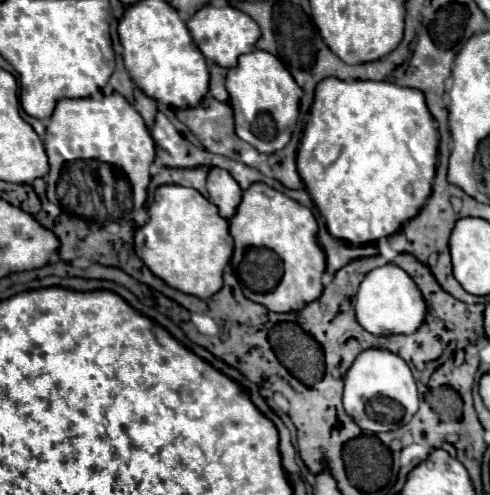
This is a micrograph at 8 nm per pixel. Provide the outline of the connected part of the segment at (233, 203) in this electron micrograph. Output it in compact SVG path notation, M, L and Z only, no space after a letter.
M214 167L208 173L208 199L218 207L220 217L230 219L240 205L242 189L228 171Z

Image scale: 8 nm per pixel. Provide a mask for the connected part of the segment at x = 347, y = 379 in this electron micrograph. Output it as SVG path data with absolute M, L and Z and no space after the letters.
M386 349L360 353L344 375L344 409L360 429L370 433L392 431L406 425L418 411L418 389L406 361Z

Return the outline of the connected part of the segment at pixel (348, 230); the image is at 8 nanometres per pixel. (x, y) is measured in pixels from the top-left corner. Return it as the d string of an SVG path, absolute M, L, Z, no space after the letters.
M328 77L316 87L310 121L298 149L298 173L336 239L366 245L398 232L424 207L432 191L436 161L438 129L422 91L386 81L340 81L336 77Z

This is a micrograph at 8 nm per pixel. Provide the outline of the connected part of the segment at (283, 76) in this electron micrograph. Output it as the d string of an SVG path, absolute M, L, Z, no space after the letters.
M254 49L252 53L246 53L238 59L238 65L232 67L228 71L228 77L226 77L226 89L230 93L230 99L228 103L232 105L234 109L234 119L236 119L236 135L250 143L254 149L262 151L262 153L274 153L274 151L280 151L292 137L292 131L294 131L294 125L296 125L296 119L298 119L298 107L300 107L300 97L302 97L302 91L300 87L296 85L294 77L288 73L288 69L284 69L284 65L272 57L270 53L266 51L258 51Z

